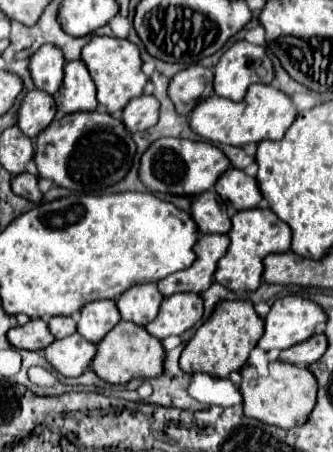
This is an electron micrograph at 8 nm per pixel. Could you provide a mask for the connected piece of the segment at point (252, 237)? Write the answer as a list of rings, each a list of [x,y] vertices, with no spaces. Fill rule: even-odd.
[[[270,208],[236,212],[232,216],[232,230],[228,232],[228,236],[230,236],[230,248],[226,256],[218,262],[214,280],[232,292],[254,292],[262,284],[264,258],[268,254],[286,252],[290,250],[292,244],[292,230]]]

